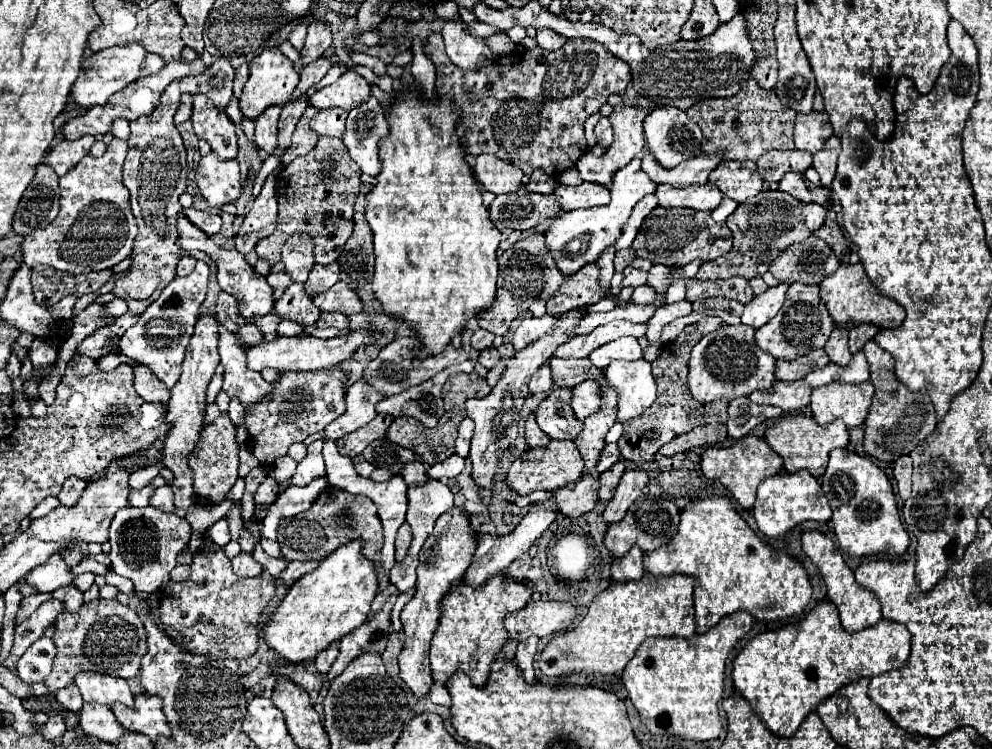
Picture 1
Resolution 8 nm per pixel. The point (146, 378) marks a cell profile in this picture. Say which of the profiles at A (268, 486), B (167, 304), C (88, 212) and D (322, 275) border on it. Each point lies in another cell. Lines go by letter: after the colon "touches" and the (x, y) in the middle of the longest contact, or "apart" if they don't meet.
A: apart
B: touches (153, 373)
C: apart
D: apart

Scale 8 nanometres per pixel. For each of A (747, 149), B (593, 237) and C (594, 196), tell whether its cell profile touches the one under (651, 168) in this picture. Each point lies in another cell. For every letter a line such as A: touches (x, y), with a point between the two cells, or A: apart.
A: touches (714, 152)
B: touches (647, 173)
C: apart

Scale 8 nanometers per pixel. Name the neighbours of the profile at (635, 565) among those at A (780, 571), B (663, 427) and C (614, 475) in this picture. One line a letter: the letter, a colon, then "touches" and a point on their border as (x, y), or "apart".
A: touches (642, 562)
B: apart
C: apart

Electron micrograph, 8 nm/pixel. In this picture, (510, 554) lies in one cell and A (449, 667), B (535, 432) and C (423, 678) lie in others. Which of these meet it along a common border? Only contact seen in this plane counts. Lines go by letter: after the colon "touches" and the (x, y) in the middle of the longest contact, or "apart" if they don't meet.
A: touches (484, 582)
B: apart
C: touches (472, 558)

